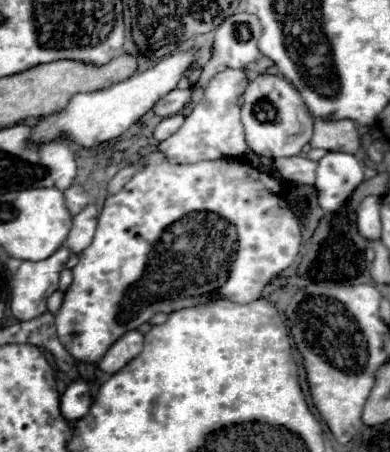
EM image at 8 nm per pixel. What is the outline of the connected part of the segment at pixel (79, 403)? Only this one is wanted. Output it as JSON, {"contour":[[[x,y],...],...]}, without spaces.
{"contour":[[[76,380],[60,398],[60,410],[68,420],[80,420],[90,410],[90,392],[84,380]]]}

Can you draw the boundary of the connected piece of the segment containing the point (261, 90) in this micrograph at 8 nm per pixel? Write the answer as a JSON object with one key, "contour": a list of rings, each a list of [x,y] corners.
{"contour":[[[260,74],[250,82],[242,100],[242,124],[246,130],[246,142],[256,154],[268,158],[296,156],[310,142],[314,118],[300,92],[284,76]]]}

